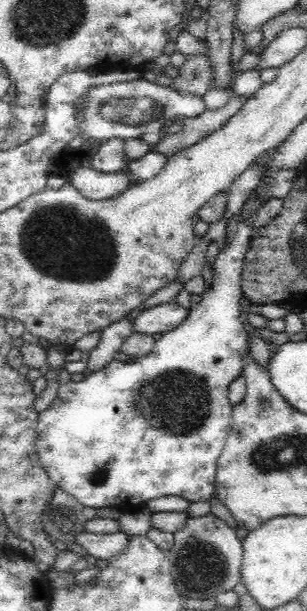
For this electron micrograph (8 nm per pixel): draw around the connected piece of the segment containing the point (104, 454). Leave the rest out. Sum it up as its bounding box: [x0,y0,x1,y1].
[35,214,257,513]

